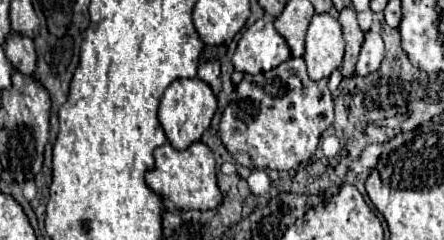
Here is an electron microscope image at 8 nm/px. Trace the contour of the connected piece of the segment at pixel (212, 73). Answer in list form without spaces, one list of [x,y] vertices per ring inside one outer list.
[[[205,62],[199,66],[197,78],[201,78],[203,82],[207,82],[213,90],[213,94],[221,92],[221,80],[219,80],[219,62]]]

